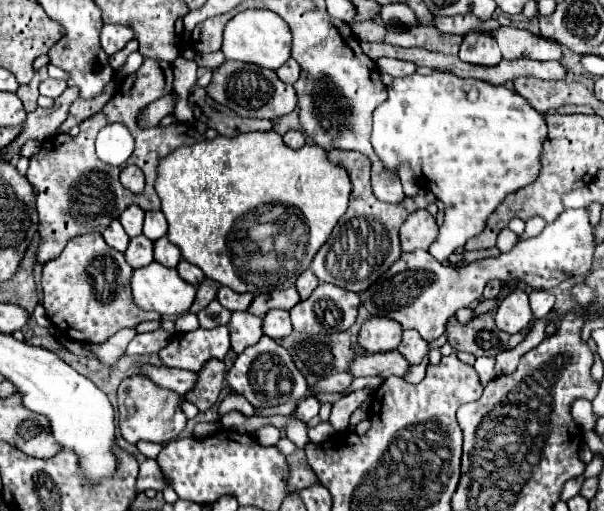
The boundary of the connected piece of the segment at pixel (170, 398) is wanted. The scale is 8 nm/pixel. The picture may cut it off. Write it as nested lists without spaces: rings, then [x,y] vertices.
[[[147,376],[125,378],[117,390],[121,436],[131,444],[137,444],[139,440],[147,440],[147,442],[155,442],[155,444],[167,444],[167,442],[175,440],[187,424],[187,416],[181,410],[183,400],[185,400],[183,396],[171,394],[171,390],[157,386]]]

